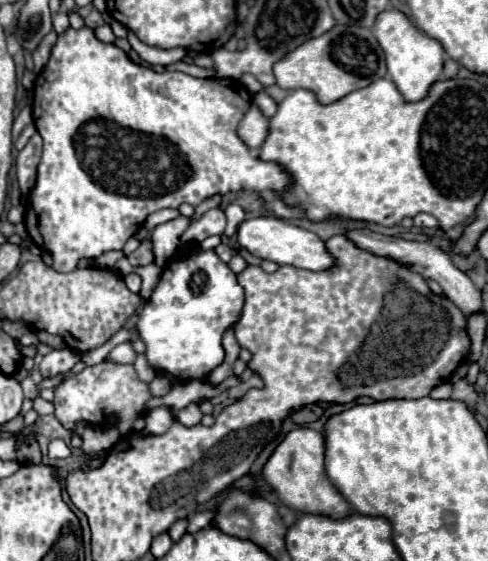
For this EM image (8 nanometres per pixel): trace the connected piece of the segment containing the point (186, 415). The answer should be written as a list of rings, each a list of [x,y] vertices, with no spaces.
[[[191,403],[189,407],[185,407],[185,409],[177,411],[177,415],[175,415],[175,419],[177,419],[181,425],[185,425],[185,427],[199,425],[199,423],[201,423],[201,417],[203,417],[203,413],[199,411],[197,403]]]

